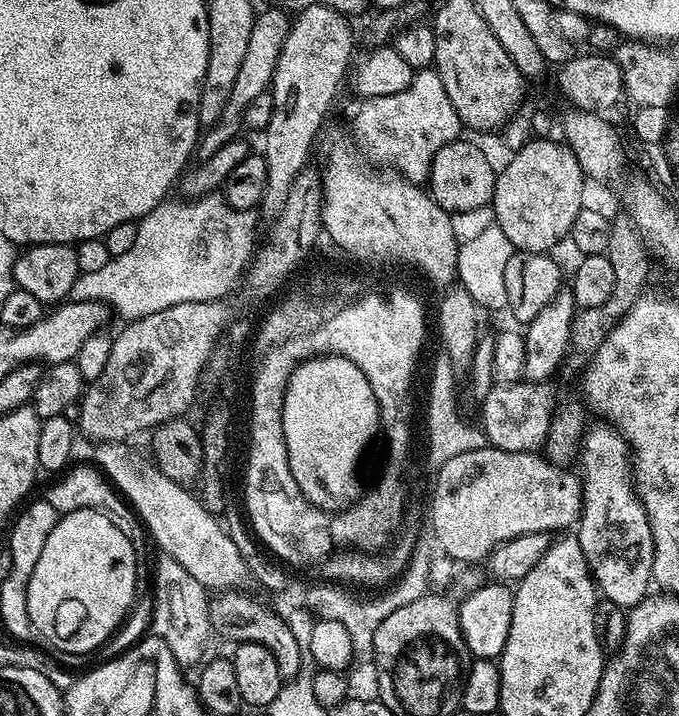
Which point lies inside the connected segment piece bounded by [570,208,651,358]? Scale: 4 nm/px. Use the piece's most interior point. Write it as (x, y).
(628, 256)

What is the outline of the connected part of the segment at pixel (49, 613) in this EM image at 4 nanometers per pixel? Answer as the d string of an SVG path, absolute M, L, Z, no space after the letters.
M74 510L73 512L63 513L54 526L54 530L50 530L50 538L46 538L46 547L38 558L38 566L34 566L34 574L30 574L26 606L28 607L33 629L39 635L41 632L53 644L53 649L56 652L69 652L70 654L84 656L89 654L88 652L94 651L99 644L106 643L111 638L112 631L123 622L124 615L131 610L132 603L136 600L136 551L138 551L137 545L132 544L130 538L126 534L122 534L122 530L118 530L116 523L106 513L98 510Z

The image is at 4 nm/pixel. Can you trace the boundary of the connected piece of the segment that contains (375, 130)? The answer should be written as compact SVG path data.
M434 70L417 71L410 86L402 90L402 94L386 94L386 98L367 98L363 103L356 112L354 133L360 151L377 165L391 166L395 171L401 172L411 184L423 185L427 181L434 154L438 154L442 146L457 139L462 132L458 114L454 106L450 106L450 98L446 98L446 86L442 86L442 78Z

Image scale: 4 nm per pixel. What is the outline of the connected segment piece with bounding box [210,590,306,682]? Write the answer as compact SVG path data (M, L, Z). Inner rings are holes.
M229 590L215 597L210 608L210 624L224 636L229 636L235 642L251 642L254 644L265 644L274 654L274 662L278 662L278 674L281 681L293 680L299 674L301 668L305 667L306 658L302 653L302 645L294 639L283 615L271 612L260 600L247 596L244 590Z

